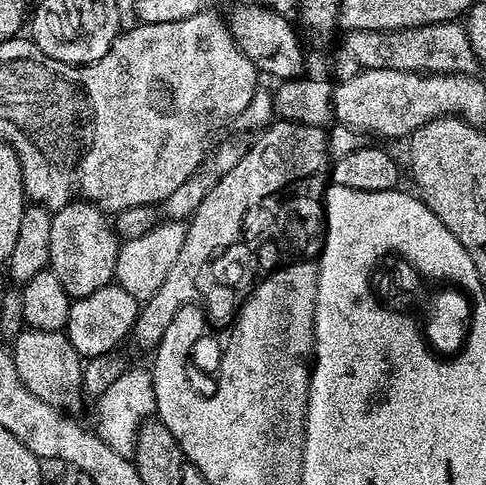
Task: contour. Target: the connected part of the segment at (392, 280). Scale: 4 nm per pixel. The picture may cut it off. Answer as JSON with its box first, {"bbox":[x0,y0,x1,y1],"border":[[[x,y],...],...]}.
{"bbox":[366,246,470,362],"border":[[[390,246],[390,250],[382,250],[378,258],[370,258],[370,270],[366,270],[366,294],[370,294],[370,302],[378,306],[378,310],[386,310],[386,314],[394,314],[394,318],[406,318],[410,326],[414,326],[414,334],[418,334],[418,342],[422,342],[422,350],[434,358],[434,362],[458,362],[466,350],[448,350],[440,348],[430,330],[430,312],[434,302],[446,294],[470,294],[462,282],[454,282],[454,278],[442,278],[442,274],[430,274],[430,270],[422,270],[406,250],[398,250],[398,246]]]}

